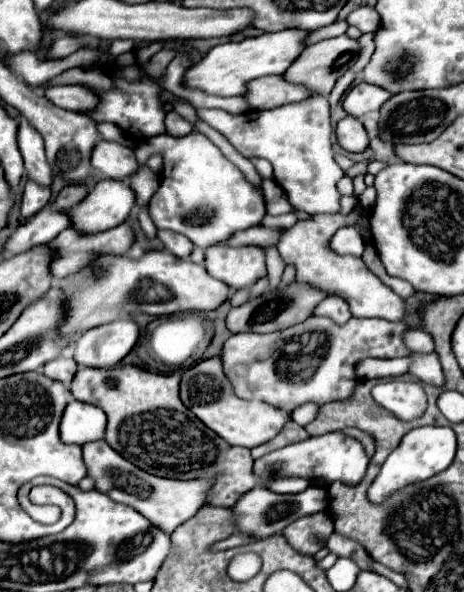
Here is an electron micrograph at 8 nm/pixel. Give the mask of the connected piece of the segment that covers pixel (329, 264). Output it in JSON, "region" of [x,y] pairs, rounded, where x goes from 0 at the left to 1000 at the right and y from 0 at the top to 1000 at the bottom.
{"region":[[[772,355],[750,361],[694,361],[672,365],[668,372],[647,372],[638,382],[621,385],[599,412],[599,426],[616,446],[638,449],[638,473],[677,480],[707,497],[724,497],[754,514],[759,534],[767,537],[828,537],[858,544],[875,527],[875,510],[853,493],[845,493],[832,480],[819,476],[810,463],[802,463],[776,436],[763,432],[720,432],[707,422],[711,399],[737,382],[767,382],[772,378]]]}

